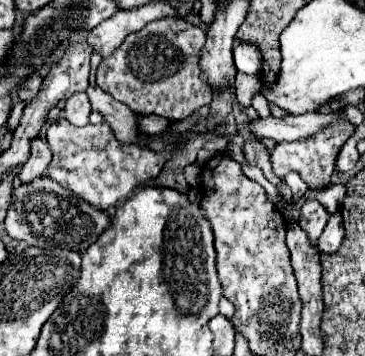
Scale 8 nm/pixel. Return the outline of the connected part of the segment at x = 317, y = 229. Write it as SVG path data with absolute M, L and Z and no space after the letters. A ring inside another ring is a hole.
M305 201L303 209L301 209L299 225L303 231L307 231L309 241L317 243L323 227L327 225L327 219L329 219L329 213L325 211L325 207L319 201Z

